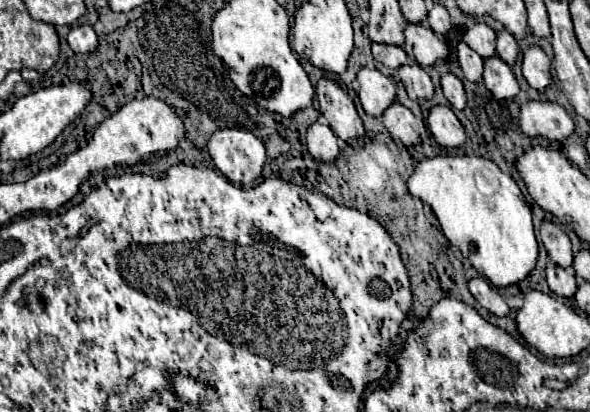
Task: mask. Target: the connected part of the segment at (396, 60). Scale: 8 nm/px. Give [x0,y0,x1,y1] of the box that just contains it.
[373,43,407,69]

